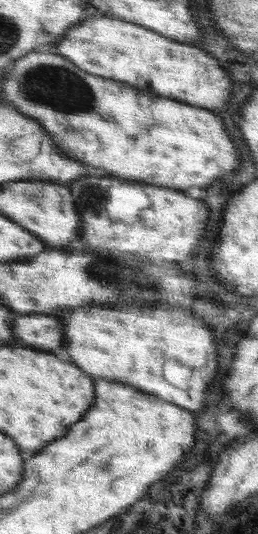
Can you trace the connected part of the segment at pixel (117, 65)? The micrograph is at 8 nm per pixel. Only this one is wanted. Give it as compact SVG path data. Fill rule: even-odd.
M97 17L75 25L57 45L57 53L87 73L121 81L160 97L179 100L205 109L225 109L233 95L229 73L219 61L197 45L183 45L174 38L163 37L142 25Z

